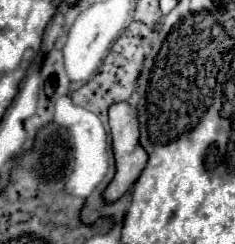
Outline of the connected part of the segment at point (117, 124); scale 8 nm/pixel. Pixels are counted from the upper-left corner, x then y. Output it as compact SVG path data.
M129 101L113 103L109 107L109 127L113 137L117 173L105 189L105 199L115 201L139 179L147 163L147 153L139 145L137 109Z

